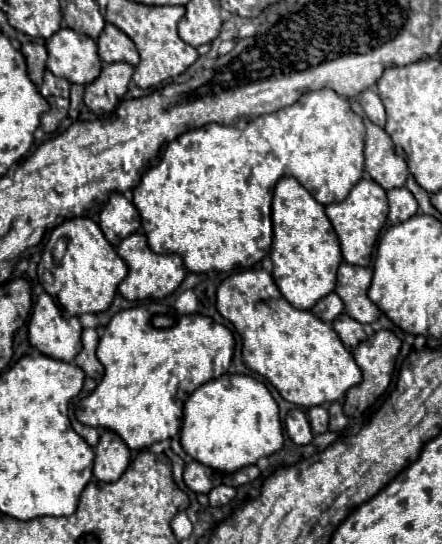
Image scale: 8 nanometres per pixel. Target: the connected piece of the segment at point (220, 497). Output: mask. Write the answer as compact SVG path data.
M226 484L214 486L214 488L208 492L210 506L224 506L224 504L228 504L234 496L236 496L236 490L234 490L232 486L226 486Z

